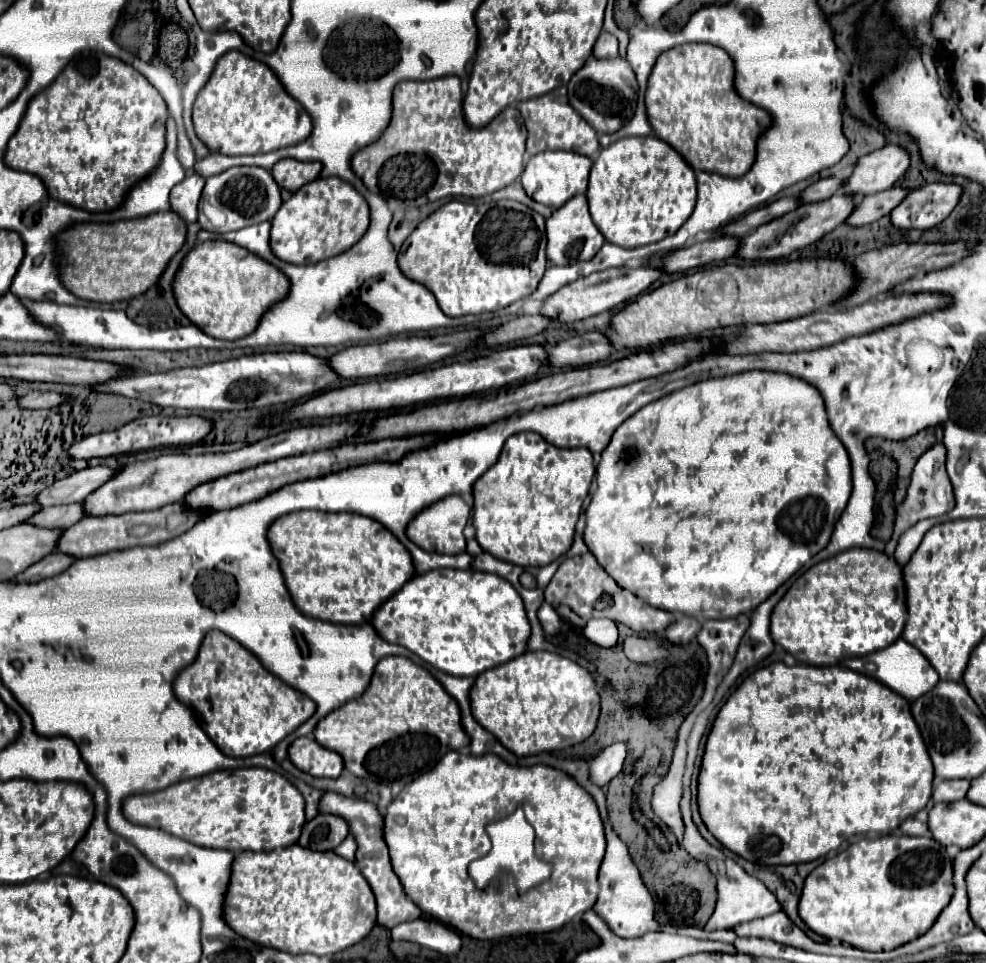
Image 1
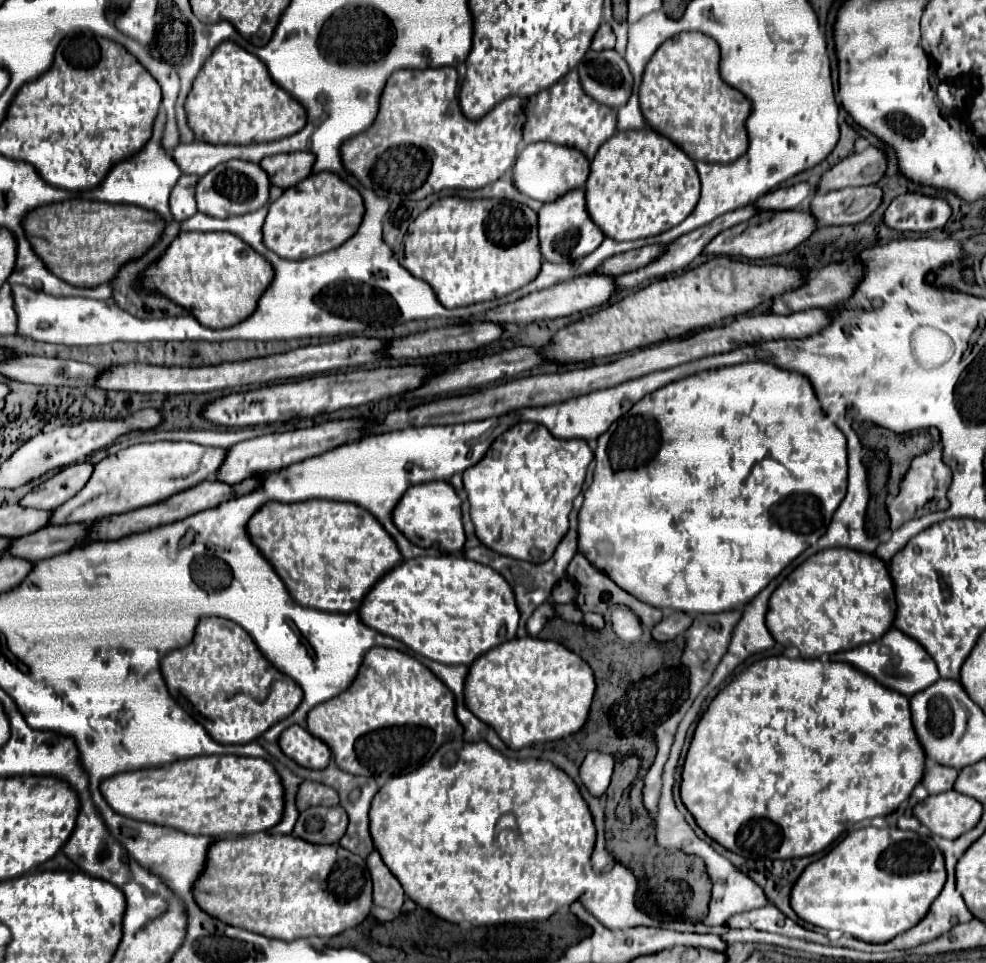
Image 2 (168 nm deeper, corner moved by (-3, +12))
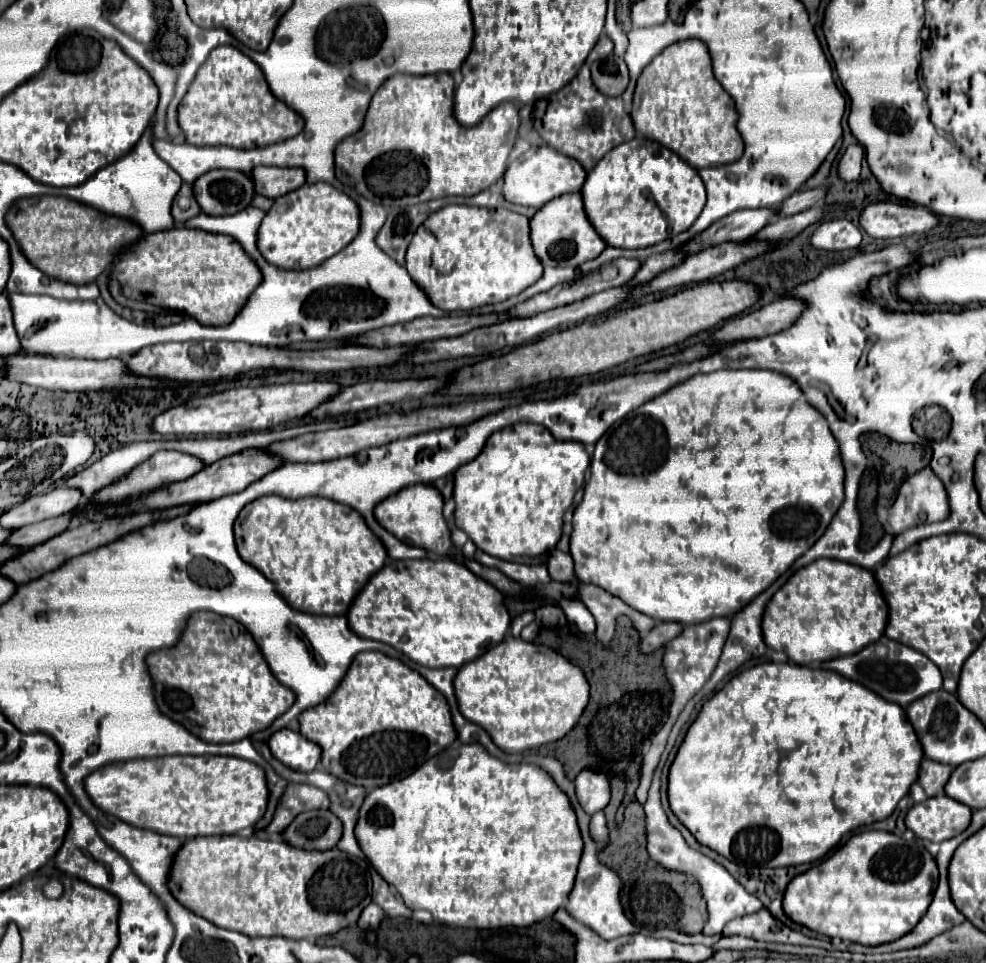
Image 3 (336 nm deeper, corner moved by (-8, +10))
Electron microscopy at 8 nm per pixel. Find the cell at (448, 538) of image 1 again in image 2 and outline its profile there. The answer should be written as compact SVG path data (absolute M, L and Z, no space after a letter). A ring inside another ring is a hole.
M449 481L411 485L411 489L403 495L403 501L395 507L393 517L405 537L419 547L435 547L443 553L457 553L463 549L465 531L461 521L461 499Z

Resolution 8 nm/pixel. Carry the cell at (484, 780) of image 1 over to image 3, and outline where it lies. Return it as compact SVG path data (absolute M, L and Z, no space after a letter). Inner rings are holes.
M478 743L448 747L448 749L440 751L440 755L434 755L432 759L428 759L428 763L424 763L418 771L414 771L406 779L400 779L396 783L370 791L364 797L364 803L358 811L356 839L358 839L360 849L366 855L366 859L382 875L382 879L400 893L400 897L404 899L404 905L408 909L412 909L412 911L424 909L424 911L432 913L432 917L436 921L442 921L442 923L456 928L472 929L530 927L536 921L540 921L542 917L554 915L554 911L558 911L560 907L566 905L568 893L574 887L576 869L578 869L580 853L582 853L582 837L580 837L574 809L572 809L568 797L552 781L552 777L536 765L506 765L506 763L498 761L496 757L488 755L484 751L484 747L480 747Z

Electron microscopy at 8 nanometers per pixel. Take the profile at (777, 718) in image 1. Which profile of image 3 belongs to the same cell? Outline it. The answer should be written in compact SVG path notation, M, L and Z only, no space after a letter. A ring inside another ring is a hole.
M762 663L734 675L714 697L710 697L696 721L686 731L684 741L678 747L678 753L668 771L668 803L672 813L680 819L680 823L696 837L700 845L710 847L732 863L740 865L756 865L756 867L790 867L812 863L824 857L830 849L834 849L840 839L864 825L872 825L890 817L898 805L898 801L908 793L910 785L918 779L918 769L922 761L922 747L918 737L908 723L906 711L896 705L880 699L874 691L860 687L860 683L852 683L842 675L826 669L808 669L796 663Z

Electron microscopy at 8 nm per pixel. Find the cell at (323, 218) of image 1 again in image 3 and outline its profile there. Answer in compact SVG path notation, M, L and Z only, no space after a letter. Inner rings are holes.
M328 183L302 185L274 201L258 231L258 249L266 261L280 269L310 269L342 251L360 227L356 203Z

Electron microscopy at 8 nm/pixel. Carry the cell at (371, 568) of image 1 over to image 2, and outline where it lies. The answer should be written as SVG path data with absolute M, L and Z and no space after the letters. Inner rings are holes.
M271 501L251 517L249 535L275 567L291 597L303 607L321 611L357 611L373 585L403 561L393 537L367 509L355 503Z

